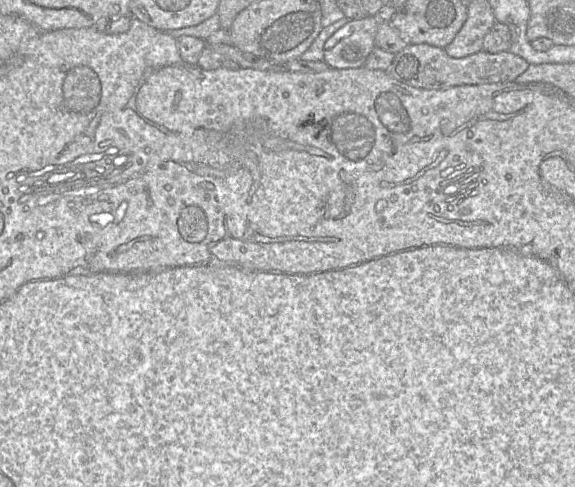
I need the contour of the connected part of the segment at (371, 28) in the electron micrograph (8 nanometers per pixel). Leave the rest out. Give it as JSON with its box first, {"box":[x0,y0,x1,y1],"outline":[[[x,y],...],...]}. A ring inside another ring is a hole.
{"box":[323,16,381,68],"outline":[[[379,16],[349,20],[325,42],[323,61],[329,68],[362,67],[375,48],[375,35],[381,21]]]}

